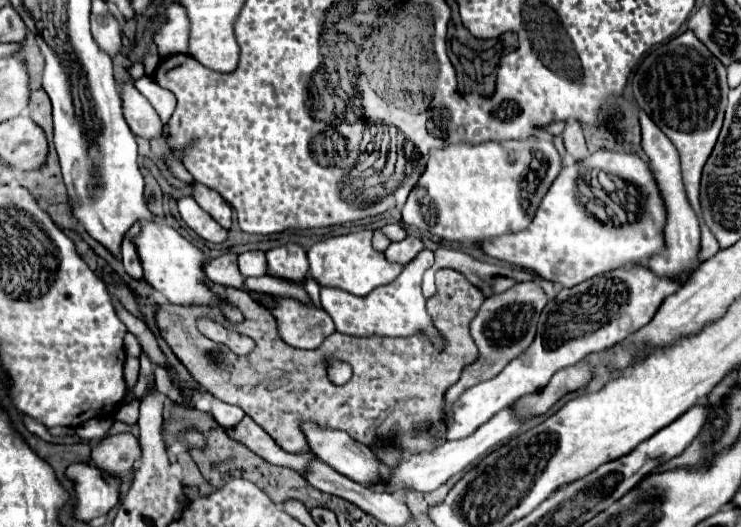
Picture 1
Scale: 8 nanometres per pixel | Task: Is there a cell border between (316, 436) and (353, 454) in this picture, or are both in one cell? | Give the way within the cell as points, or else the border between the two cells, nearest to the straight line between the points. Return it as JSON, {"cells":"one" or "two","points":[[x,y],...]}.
{"cells":"one","points":[[335,448]]}

